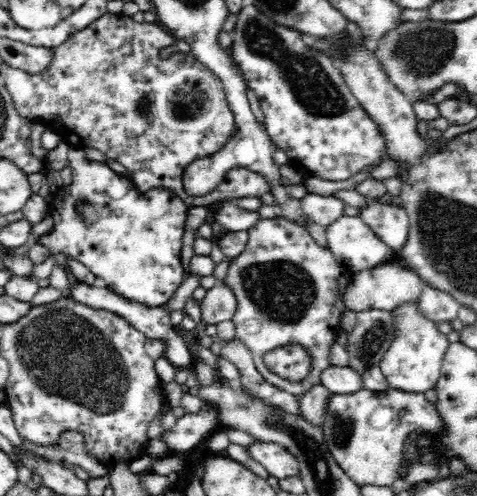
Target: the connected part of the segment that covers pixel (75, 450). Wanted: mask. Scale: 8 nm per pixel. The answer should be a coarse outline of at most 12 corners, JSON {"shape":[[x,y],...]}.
{"shape":[[67,431],[53,447],[30,450],[51,461],[77,464],[91,478],[110,474],[109,466],[87,455],[83,436]]}

